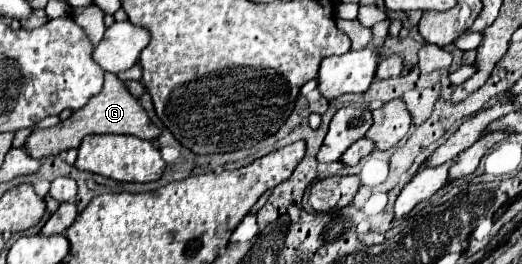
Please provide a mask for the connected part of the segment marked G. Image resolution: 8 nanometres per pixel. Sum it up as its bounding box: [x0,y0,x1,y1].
[24,72,160,160]

